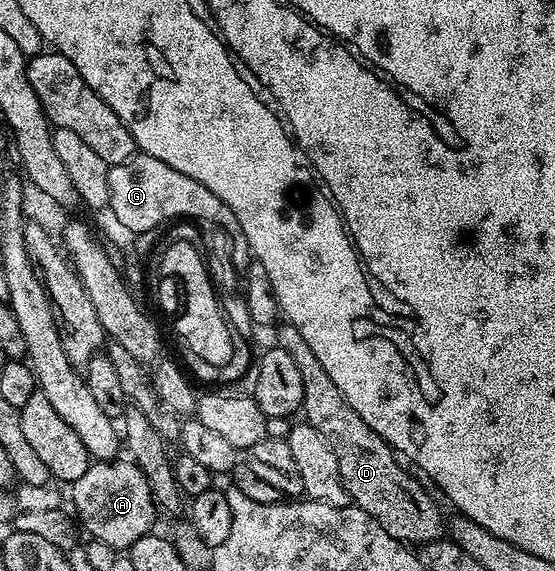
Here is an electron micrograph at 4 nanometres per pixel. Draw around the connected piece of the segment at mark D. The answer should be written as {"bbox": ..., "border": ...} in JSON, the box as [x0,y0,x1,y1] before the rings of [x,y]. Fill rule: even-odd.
{"bbox":[277,322,444,546],"border":[[[285,322],[279,323],[277,328],[277,347],[292,354],[292,359],[300,370],[300,378],[304,378],[301,415],[306,415],[303,416],[305,423],[316,426],[324,442],[332,446],[332,454],[336,454],[336,462],[340,466],[340,482],[344,482],[344,490],[350,496],[353,507],[367,512],[401,544],[421,546],[443,539],[444,516],[442,520],[442,512],[438,509],[437,502],[422,489],[423,481],[413,480],[398,465],[399,457],[394,449],[384,438],[380,438],[380,434],[370,429],[368,422],[364,422],[364,418],[360,418],[360,414],[356,414],[352,406],[348,406],[344,394],[336,390],[336,382],[328,378],[316,354],[312,354],[308,342],[300,338],[300,330]]]}

